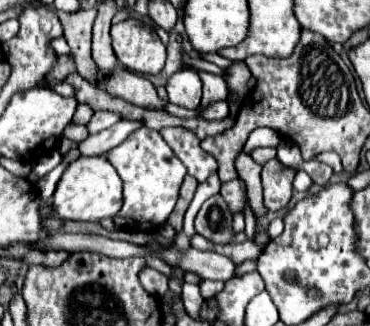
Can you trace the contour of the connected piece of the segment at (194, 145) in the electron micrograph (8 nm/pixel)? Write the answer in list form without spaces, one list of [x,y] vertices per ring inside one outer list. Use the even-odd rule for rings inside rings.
[[[162,128],[160,130],[166,144],[174,150],[176,158],[186,166],[188,174],[194,176],[200,184],[218,168],[214,156],[200,150],[200,140],[190,130],[180,128]]]

